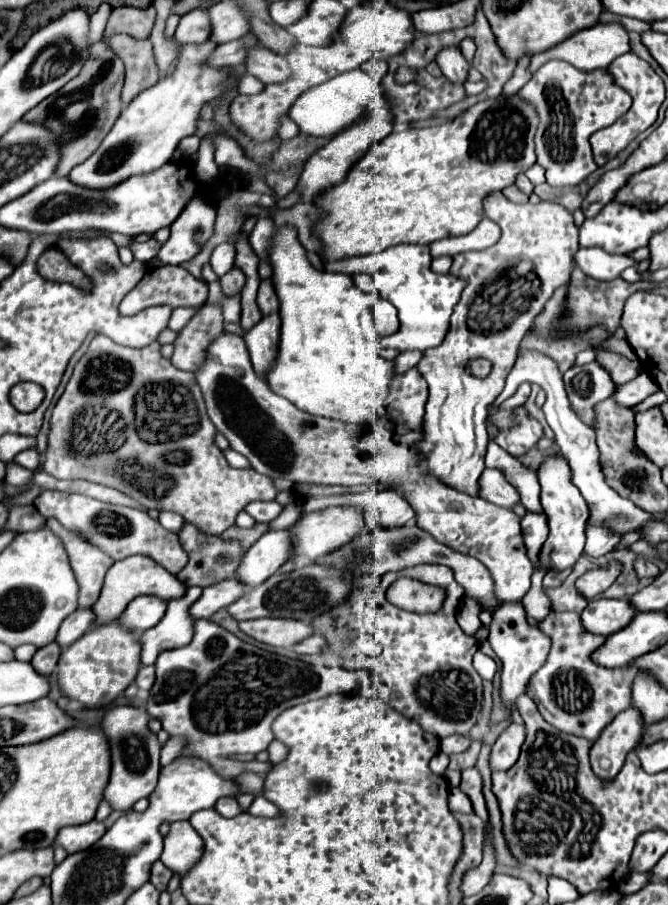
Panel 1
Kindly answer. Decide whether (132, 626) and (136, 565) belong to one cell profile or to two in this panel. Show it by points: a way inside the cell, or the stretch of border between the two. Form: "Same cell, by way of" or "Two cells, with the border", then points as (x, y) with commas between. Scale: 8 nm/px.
Two cells, with the border (117, 621), (129, 605), (129, 602), (132, 602), (135, 598), (154, 596), (163, 599), (167, 603)

